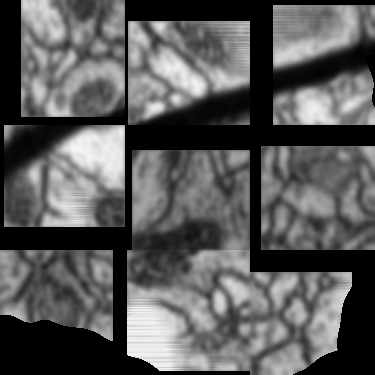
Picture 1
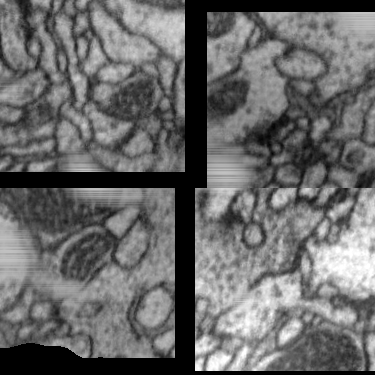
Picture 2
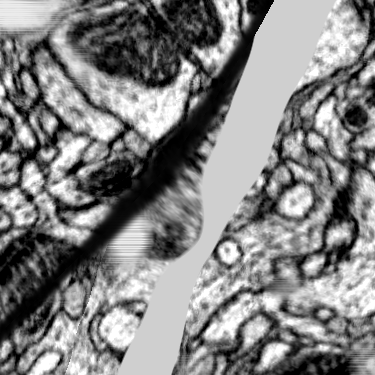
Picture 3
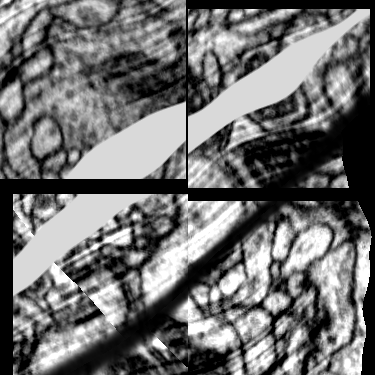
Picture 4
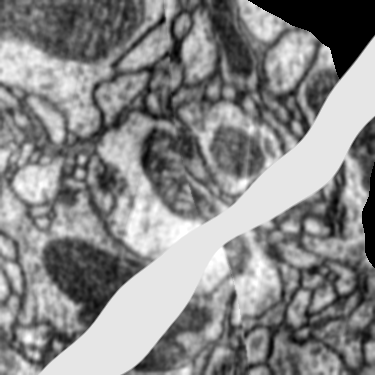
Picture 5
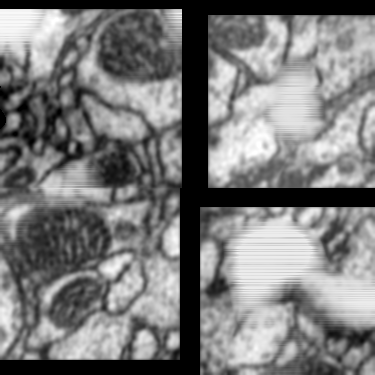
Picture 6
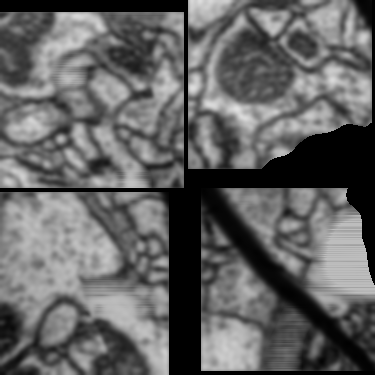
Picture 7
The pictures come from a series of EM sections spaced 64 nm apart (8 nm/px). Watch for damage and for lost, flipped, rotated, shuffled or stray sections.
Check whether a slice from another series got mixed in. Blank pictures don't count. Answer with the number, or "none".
none

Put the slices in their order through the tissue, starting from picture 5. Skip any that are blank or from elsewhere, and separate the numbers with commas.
5, 1, 7, 4, 3, 2, 6

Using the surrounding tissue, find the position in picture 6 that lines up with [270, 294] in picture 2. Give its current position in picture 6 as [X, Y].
[265, 324]

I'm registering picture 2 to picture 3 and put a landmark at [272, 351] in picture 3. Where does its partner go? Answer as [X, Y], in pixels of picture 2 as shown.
[292, 335]

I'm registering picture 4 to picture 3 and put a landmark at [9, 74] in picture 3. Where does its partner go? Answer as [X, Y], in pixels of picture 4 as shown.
[292, 338]

